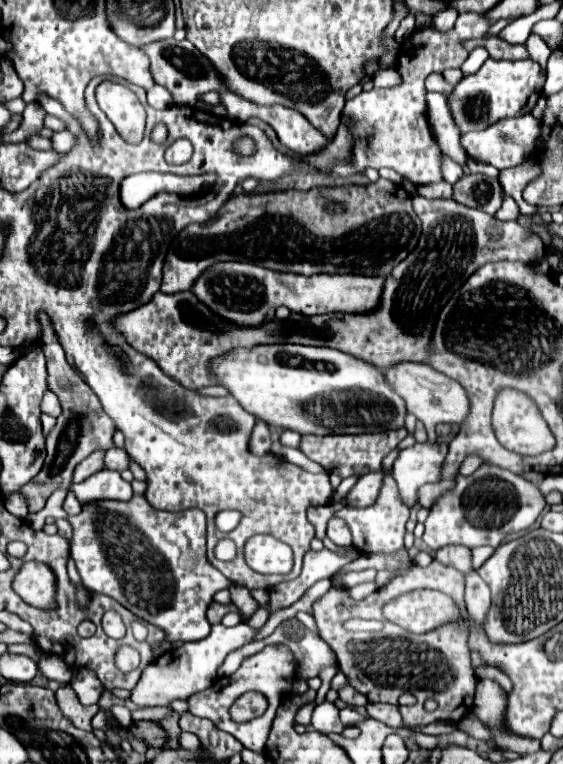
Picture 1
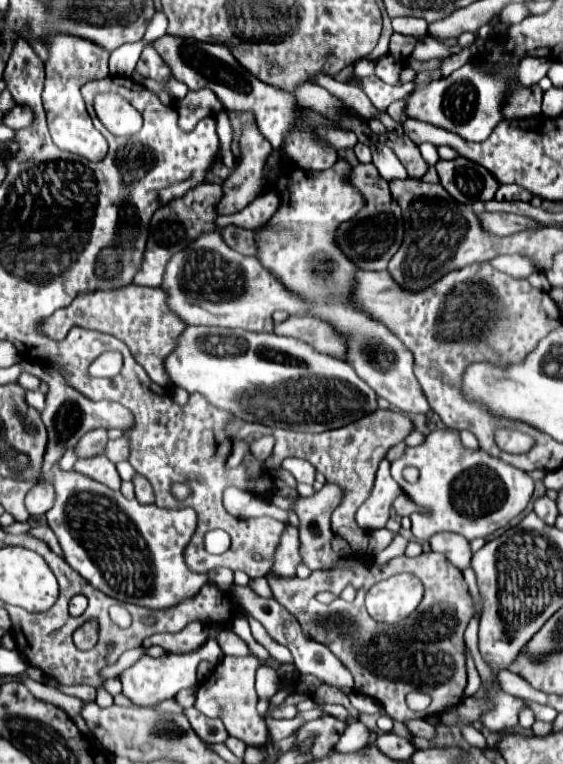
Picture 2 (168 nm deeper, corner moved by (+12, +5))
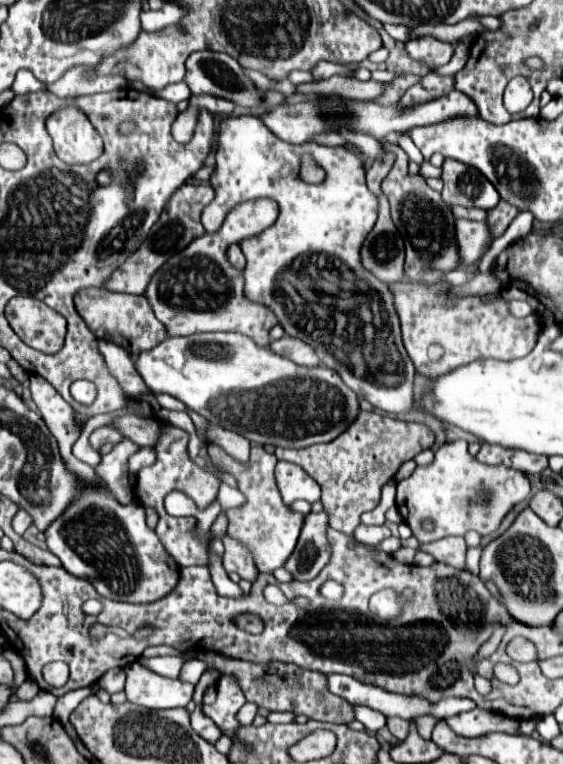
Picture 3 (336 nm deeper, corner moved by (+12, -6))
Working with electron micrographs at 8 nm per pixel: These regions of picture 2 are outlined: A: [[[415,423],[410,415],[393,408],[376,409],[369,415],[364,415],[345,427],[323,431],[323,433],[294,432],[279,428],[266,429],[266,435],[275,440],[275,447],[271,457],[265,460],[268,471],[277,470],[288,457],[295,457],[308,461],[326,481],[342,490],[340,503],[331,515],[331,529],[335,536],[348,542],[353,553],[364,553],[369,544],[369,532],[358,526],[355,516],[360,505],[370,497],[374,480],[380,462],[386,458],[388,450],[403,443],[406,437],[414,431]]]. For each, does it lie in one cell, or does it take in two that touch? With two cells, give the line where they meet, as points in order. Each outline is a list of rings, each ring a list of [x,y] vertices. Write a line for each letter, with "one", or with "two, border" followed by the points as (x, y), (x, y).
A: one

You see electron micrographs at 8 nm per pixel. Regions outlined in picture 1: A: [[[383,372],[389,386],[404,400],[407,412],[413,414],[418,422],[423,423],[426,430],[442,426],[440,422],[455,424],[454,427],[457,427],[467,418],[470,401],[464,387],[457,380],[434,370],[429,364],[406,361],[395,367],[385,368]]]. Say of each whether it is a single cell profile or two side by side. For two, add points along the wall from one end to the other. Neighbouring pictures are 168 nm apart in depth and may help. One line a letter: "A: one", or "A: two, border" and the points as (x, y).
A: one

